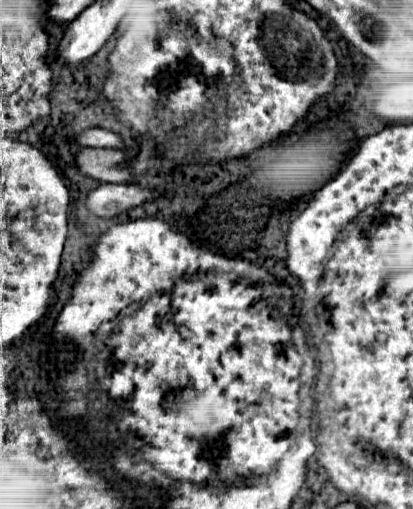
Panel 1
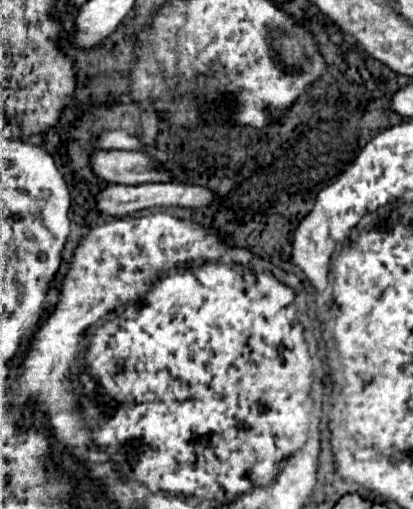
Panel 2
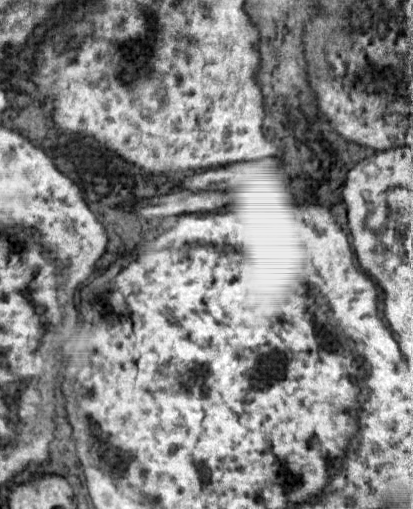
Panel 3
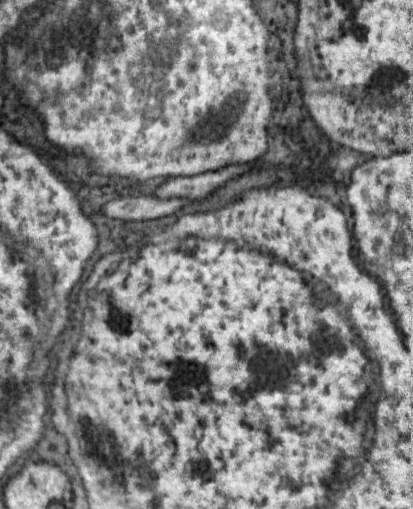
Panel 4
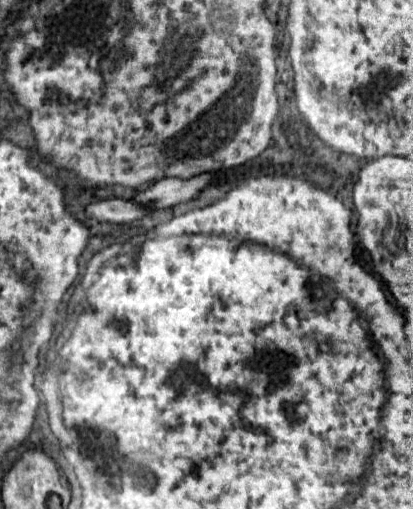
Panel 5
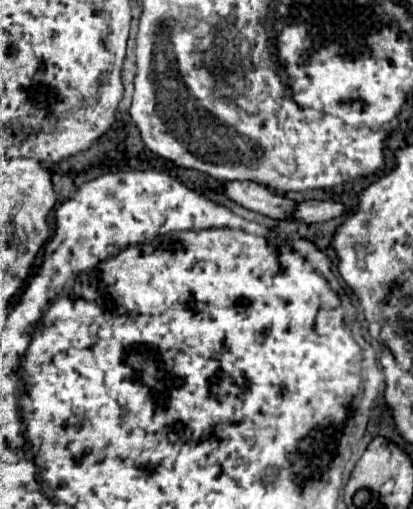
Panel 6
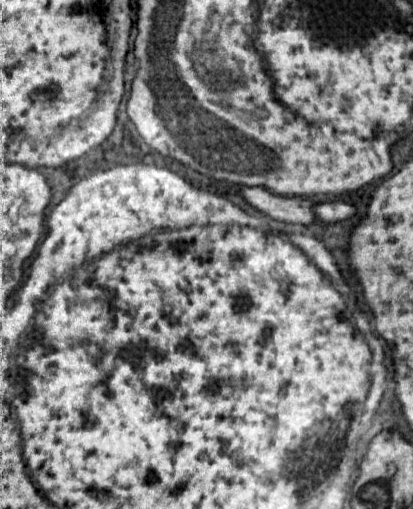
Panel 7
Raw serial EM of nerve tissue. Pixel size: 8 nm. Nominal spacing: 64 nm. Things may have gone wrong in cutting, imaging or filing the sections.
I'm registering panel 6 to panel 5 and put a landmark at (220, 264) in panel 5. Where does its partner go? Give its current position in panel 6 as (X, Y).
(192, 264)

